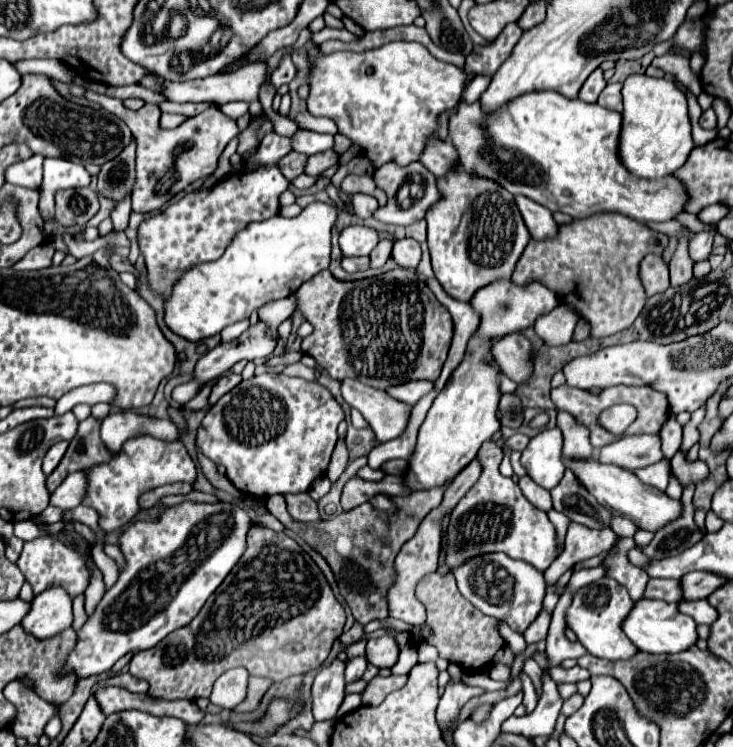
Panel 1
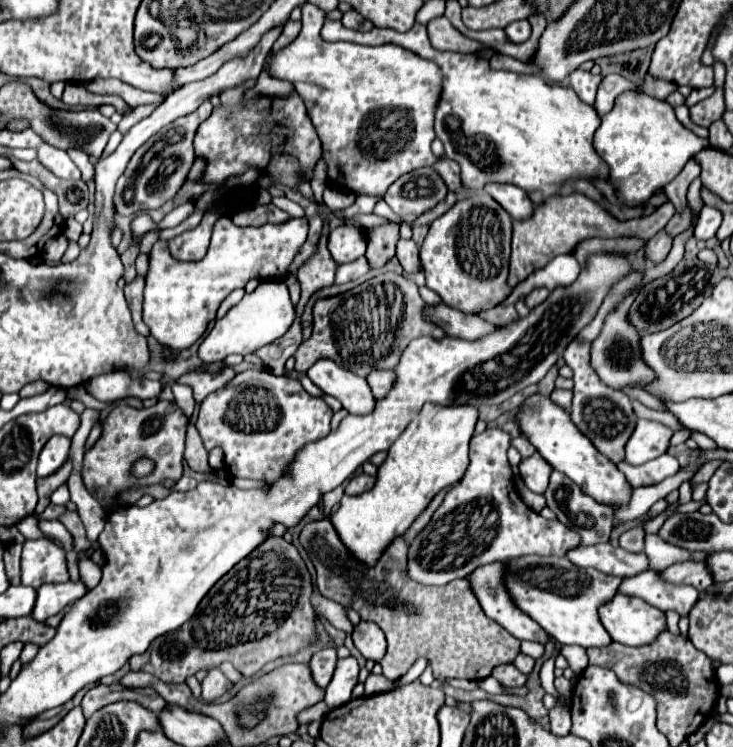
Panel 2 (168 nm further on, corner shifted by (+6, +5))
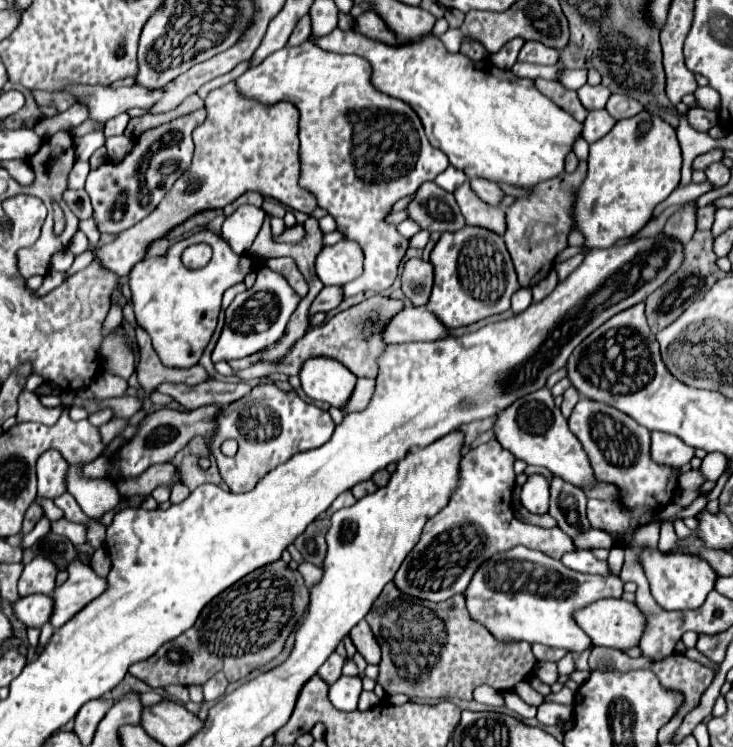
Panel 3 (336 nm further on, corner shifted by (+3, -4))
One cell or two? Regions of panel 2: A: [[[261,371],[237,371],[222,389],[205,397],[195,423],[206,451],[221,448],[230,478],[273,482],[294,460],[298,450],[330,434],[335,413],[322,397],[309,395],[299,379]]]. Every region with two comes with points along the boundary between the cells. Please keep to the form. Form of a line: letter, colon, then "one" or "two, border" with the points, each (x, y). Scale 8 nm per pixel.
A: one

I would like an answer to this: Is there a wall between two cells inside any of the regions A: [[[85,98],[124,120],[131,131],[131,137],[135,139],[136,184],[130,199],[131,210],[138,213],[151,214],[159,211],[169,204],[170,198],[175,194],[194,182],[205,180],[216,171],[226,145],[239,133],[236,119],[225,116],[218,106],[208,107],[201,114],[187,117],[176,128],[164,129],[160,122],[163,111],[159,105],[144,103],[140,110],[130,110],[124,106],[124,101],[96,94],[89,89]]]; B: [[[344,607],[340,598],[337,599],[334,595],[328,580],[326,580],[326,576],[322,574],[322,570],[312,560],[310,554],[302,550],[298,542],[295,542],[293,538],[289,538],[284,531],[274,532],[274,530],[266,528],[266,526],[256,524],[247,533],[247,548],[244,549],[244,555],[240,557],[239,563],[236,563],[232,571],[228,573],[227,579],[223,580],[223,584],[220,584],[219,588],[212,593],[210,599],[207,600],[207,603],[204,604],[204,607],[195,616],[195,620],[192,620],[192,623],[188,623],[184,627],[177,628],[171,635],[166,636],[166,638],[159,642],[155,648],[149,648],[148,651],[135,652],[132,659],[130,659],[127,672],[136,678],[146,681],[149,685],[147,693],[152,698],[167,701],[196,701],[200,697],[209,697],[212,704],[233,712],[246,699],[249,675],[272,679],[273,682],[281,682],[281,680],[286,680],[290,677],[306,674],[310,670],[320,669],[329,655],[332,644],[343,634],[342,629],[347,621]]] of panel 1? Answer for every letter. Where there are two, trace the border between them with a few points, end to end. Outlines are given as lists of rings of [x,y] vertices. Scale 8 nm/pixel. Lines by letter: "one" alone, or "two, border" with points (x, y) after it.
A: one
B: two, border (249, 674), (242, 666), (226, 670), (212, 684), (209, 696)

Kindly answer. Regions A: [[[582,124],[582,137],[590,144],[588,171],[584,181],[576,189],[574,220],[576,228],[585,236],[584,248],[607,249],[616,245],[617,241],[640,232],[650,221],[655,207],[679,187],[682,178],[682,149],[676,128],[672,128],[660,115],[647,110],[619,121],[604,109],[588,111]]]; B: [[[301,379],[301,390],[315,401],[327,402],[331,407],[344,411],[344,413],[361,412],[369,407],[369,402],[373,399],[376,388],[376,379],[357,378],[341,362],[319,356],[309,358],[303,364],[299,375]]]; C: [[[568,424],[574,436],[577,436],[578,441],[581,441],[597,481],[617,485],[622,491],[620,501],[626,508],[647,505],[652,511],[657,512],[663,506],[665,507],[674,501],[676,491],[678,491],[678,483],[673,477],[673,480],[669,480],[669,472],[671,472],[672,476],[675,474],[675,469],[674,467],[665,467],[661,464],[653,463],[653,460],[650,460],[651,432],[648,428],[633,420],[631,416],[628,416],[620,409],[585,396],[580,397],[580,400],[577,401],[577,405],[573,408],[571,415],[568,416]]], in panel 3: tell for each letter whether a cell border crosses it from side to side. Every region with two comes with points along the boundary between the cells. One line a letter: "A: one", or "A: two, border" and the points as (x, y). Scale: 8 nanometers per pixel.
A: two, border (616, 121), (608, 132), (590, 145)
B: two, border (357, 378), (351, 398), (344, 406), (344, 410)
C: one

